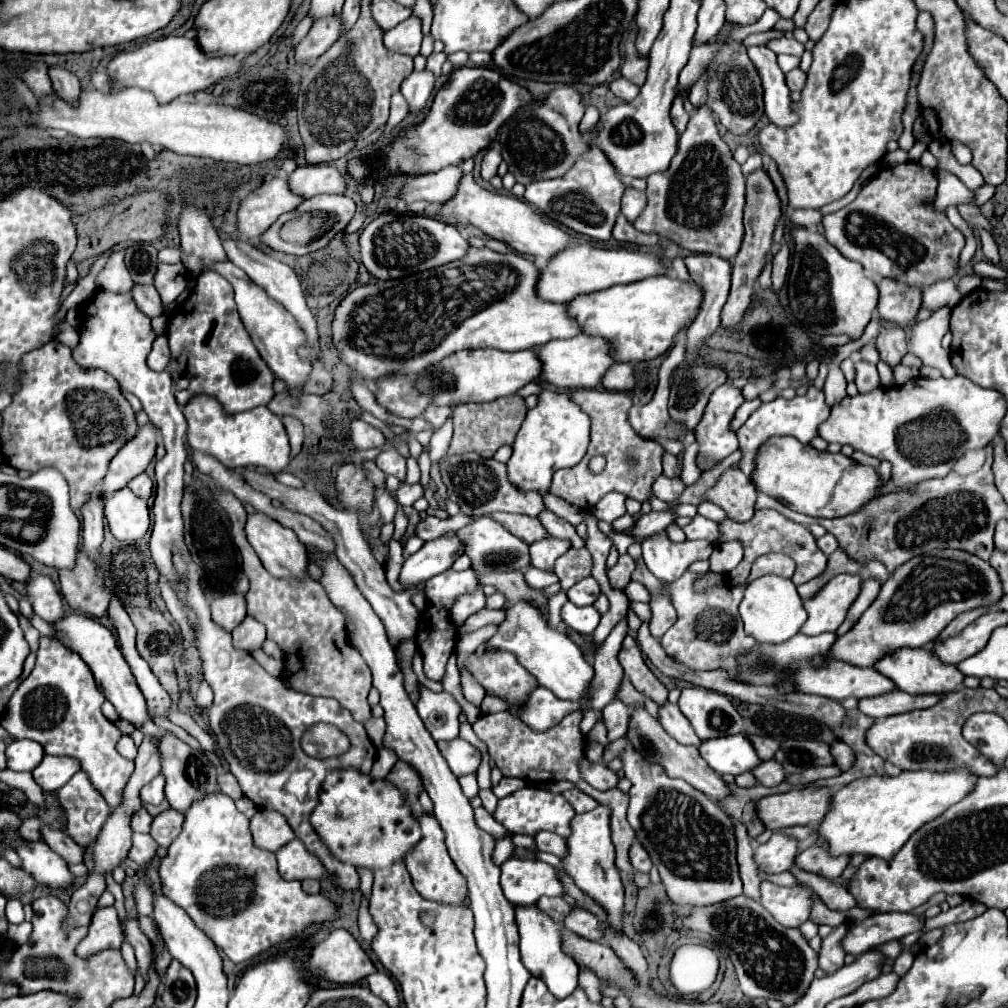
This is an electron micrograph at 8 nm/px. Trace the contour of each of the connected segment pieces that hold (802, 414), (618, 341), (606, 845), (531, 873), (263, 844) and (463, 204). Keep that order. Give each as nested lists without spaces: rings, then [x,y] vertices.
[[[810,386],[810,390],[804,396],[794,396],[792,400],[776,398],[772,402],[762,402],[760,408],[746,420],[746,424],[736,434],[740,442],[740,450],[742,450],[742,460],[738,462],[738,468],[750,478],[756,468],[754,460],[758,456],[758,450],[772,436],[792,436],[800,440],[802,444],[810,444],[818,436],[818,428],[828,416],[830,416],[830,408],[824,402],[824,392],[814,386]]]
[[[652,276],[578,296],[568,306],[586,334],[612,340],[612,352],[620,362],[642,362],[662,356],[672,346],[674,336],[682,328],[688,328],[698,314],[698,306],[702,306],[702,288],[696,282]]]
[[[598,806],[592,812],[576,814],[576,818],[570,822],[572,832],[570,838],[566,838],[568,854],[562,858],[560,870],[570,874],[574,878],[574,884],[590,896],[594,902],[598,902],[610,922],[610,930],[618,930],[622,934],[622,912],[624,912],[624,886],[620,882],[620,874],[614,866],[614,846],[610,840],[610,808]]]
[[[510,858],[500,868],[504,896],[516,906],[532,906],[542,896],[566,896],[566,888],[560,882],[560,870],[546,862]]]
[[[258,810],[250,820],[250,830],[254,844],[268,852],[278,852],[282,846],[286,846],[286,842],[296,838],[286,818],[272,810]]]
[[[466,174],[460,182],[460,188],[458,188],[456,196],[448,204],[438,206],[438,208],[452,208],[454,216],[460,222],[474,224],[486,236],[496,238],[496,240],[512,246],[518,254],[528,254],[528,256],[542,258],[542,260],[554,258],[558,252],[566,250],[574,240],[570,234],[566,234],[562,228],[559,228],[550,219],[546,220],[542,214],[532,210],[532,206],[528,202],[524,202],[516,196],[484,190],[482,186],[478,186],[472,180],[472,174]]]

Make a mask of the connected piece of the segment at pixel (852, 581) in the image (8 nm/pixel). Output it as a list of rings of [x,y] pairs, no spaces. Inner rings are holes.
[[[838,574],[834,576],[818,596],[804,602],[808,620],[802,626],[802,634],[818,636],[822,632],[836,632],[846,618],[846,610],[860,594],[864,578],[860,574]]]

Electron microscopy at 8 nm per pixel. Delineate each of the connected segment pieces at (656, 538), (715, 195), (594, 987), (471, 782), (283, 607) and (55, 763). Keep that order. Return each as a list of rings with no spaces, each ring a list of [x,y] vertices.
[[[666,532],[654,534],[642,542],[644,564],[656,578],[662,578],[664,582],[678,580],[692,562],[708,560],[712,550],[714,546],[706,540],[670,542]]]
[[[706,104],[696,108],[694,114],[690,116],[688,128],[684,130],[684,134],[678,140],[678,152],[672,158],[670,166],[664,172],[650,174],[646,198],[648,198],[646,208],[634,220],[636,230],[656,232],[662,238],[668,238],[668,240],[680,244],[682,248],[686,248],[690,252],[698,252],[698,254],[716,254],[726,260],[732,260],[732,256],[738,254],[742,236],[744,236],[742,214],[744,214],[744,206],[746,206],[746,178],[740,172],[740,164],[732,158],[730,148],[720,138],[714,114]]]
[[[585,969],[579,972],[578,984],[586,992],[591,1002],[598,1003],[601,1001],[602,995],[599,991],[601,983],[591,970]]]
[[[466,774],[466,776],[458,778],[458,784],[462,786],[462,792],[468,798],[474,798],[474,796],[478,795],[478,786],[476,786],[476,776],[474,774]]]
[[[226,490],[214,494],[214,500],[220,502],[232,522],[232,536],[244,560],[244,574],[250,580],[250,590],[244,596],[248,616],[262,622],[266,626],[268,640],[274,640],[286,654],[286,674],[282,678],[288,678],[292,688],[298,692],[338,700],[346,710],[352,712],[356,722],[364,724],[372,716],[368,704],[372,674],[364,658],[348,644],[346,624],[340,610],[330,602],[322,584],[312,578],[284,580],[270,576],[246,540],[246,510],[242,502]]]
[[[44,756],[42,762],[32,770],[36,784],[46,790],[54,792],[62,788],[76,772],[80,770],[80,764],[74,762],[74,758],[66,756]]]

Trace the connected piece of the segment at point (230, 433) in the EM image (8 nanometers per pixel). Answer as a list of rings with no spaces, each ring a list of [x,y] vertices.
[[[194,394],[182,406],[182,414],[188,420],[188,444],[190,444],[190,448],[192,450],[202,450],[204,454],[214,456],[226,468],[258,466],[258,468],[266,468],[266,472],[270,472],[270,474],[276,474],[276,472],[282,472],[288,466],[288,462],[290,462],[290,442],[288,442],[288,434],[286,434],[284,422],[282,422],[280,416],[272,414],[266,406],[256,406],[254,410],[246,410],[242,414],[226,414],[222,404],[218,400],[214,400],[212,396]]]

